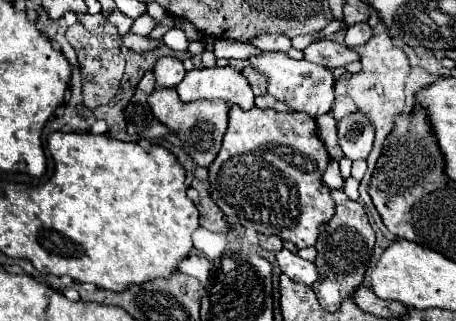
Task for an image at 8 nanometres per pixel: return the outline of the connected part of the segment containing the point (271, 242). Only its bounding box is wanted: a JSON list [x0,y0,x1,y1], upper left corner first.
[260,235,282,253]

